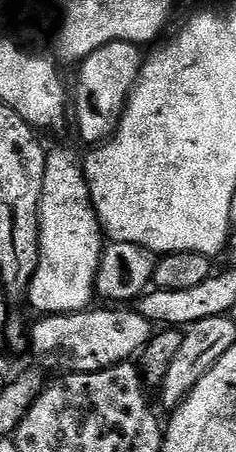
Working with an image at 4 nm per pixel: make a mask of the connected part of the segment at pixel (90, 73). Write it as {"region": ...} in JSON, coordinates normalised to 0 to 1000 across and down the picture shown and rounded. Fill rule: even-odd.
{"region":[[[475,91],[339,137],[326,162],[326,285],[364,323],[407,325],[462,310],[513,274],[547,208],[597,162],[606,117],[559,91]]]}

